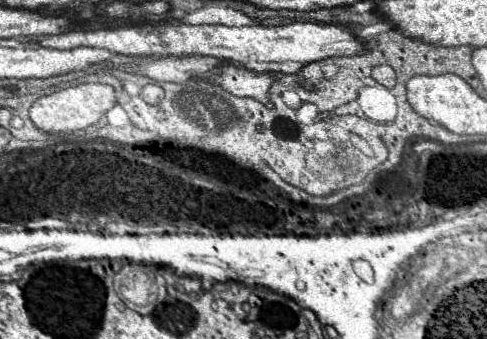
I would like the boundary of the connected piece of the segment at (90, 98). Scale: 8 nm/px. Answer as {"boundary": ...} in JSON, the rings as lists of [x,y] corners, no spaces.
{"boundary":[[[82,83],[66,89],[58,89],[50,95],[44,95],[34,101],[30,107],[30,119],[38,131],[44,133],[72,133],[76,129],[86,129],[96,125],[102,115],[116,103],[116,91],[110,85],[102,83]]]}

